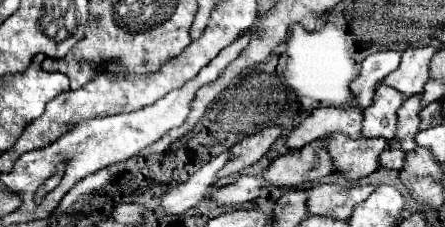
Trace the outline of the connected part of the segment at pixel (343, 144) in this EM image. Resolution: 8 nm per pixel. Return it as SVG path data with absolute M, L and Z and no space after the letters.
M341 134L327 136L327 152L333 160L333 170L347 180L359 180L379 168L377 158L385 150L387 140L383 138L357 138L349 140Z

